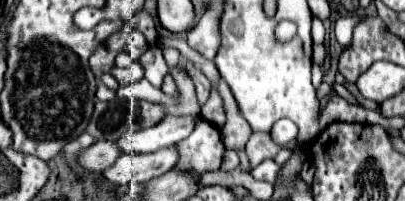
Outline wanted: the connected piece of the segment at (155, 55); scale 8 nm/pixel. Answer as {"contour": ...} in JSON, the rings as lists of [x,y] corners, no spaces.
{"contour":[[[147,50],[147,52],[141,56],[141,64],[145,66],[145,78],[147,78],[153,86],[161,88],[161,86],[163,86],[163,78],[165,78],[165,74],[169,72],[169,68],[167,68],[163,56],[161,56],[161,50]]]}

